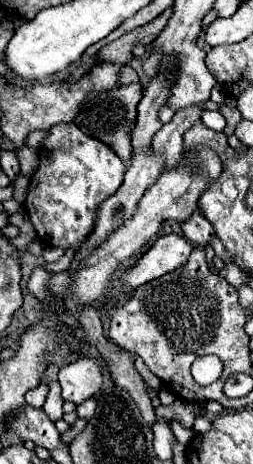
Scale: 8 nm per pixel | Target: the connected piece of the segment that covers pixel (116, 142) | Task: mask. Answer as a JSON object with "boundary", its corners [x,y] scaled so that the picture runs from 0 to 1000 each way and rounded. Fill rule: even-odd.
{"boundary":[[[514,179],[498,188],[458,188],[411,200],[387,200],[356,222],[340,222],[316,244],[300,248],[292,265],[356,295],[379,295],[411,304],[427,317],[458,325],[458,334],[490,347],[506,360],[506,347],[522,338],[522,313],[514,313],[514,287],[538,274],[538,231],[561,213],[561,183],[553,179]]]}

